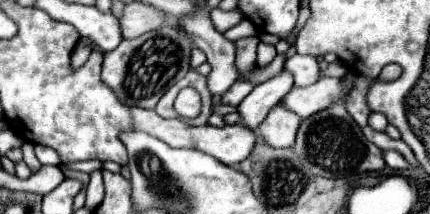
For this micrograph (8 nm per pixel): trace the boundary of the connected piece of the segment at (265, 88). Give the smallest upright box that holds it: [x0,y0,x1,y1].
[238,71,294,129]

